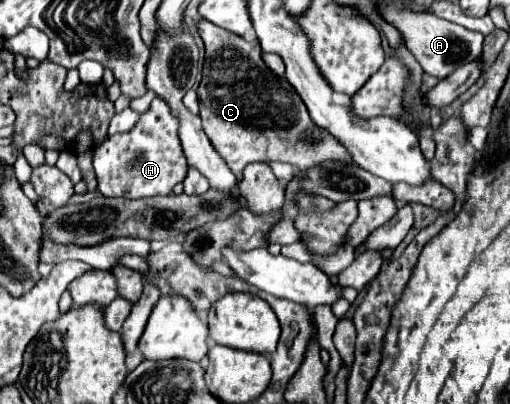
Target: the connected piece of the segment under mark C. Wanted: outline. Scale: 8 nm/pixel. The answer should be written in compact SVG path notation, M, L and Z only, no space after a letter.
M205 19L199 21L199 35L205 43L203 79L197 89L199 117L205 121L205 133L235 173L237 183L245 165L253 161L287 161L297 169L305 169L325 159L349 161L349 153L313 125L305 103L287 79L277 79L261 59L261 49L247 43Z

